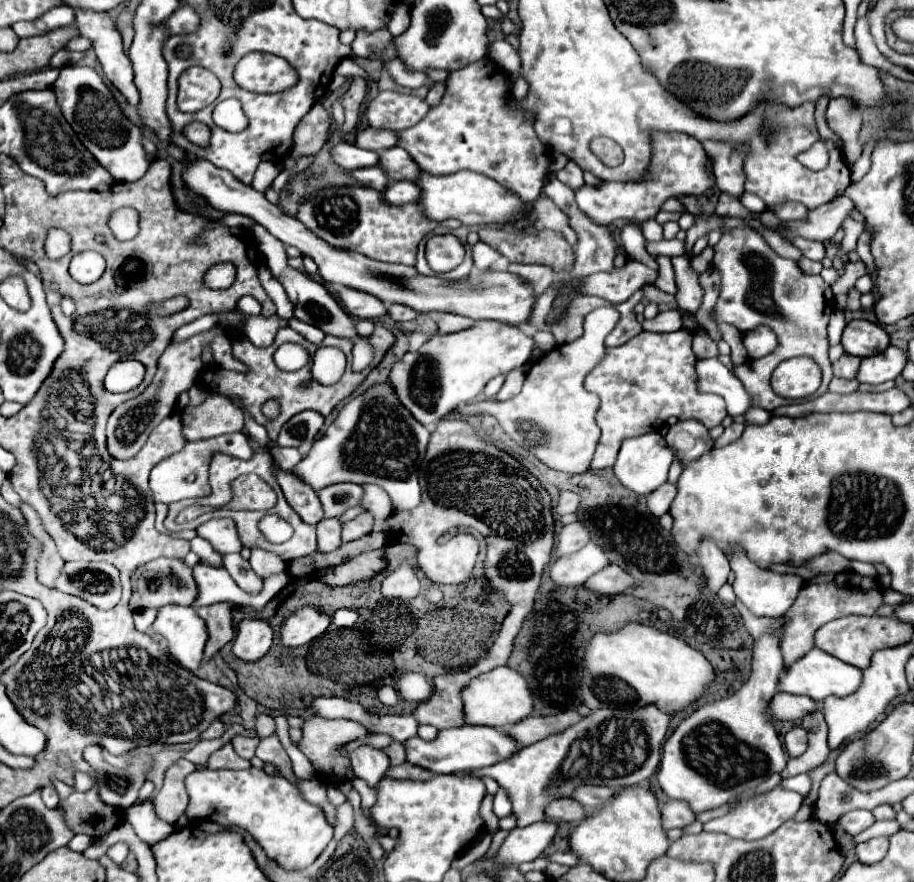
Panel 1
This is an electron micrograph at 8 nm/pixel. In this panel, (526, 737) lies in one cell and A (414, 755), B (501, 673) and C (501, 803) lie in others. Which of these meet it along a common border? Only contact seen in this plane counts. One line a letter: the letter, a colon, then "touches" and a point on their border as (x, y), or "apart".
A: touches (511, 737)
B: touches (518, 721)
C: apart

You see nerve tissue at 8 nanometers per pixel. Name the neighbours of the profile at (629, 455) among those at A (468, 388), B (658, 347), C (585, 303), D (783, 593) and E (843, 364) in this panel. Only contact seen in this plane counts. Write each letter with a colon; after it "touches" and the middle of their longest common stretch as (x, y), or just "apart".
A: apart
B: touches (630, 437)
C: apart
D: apart
E: apart

